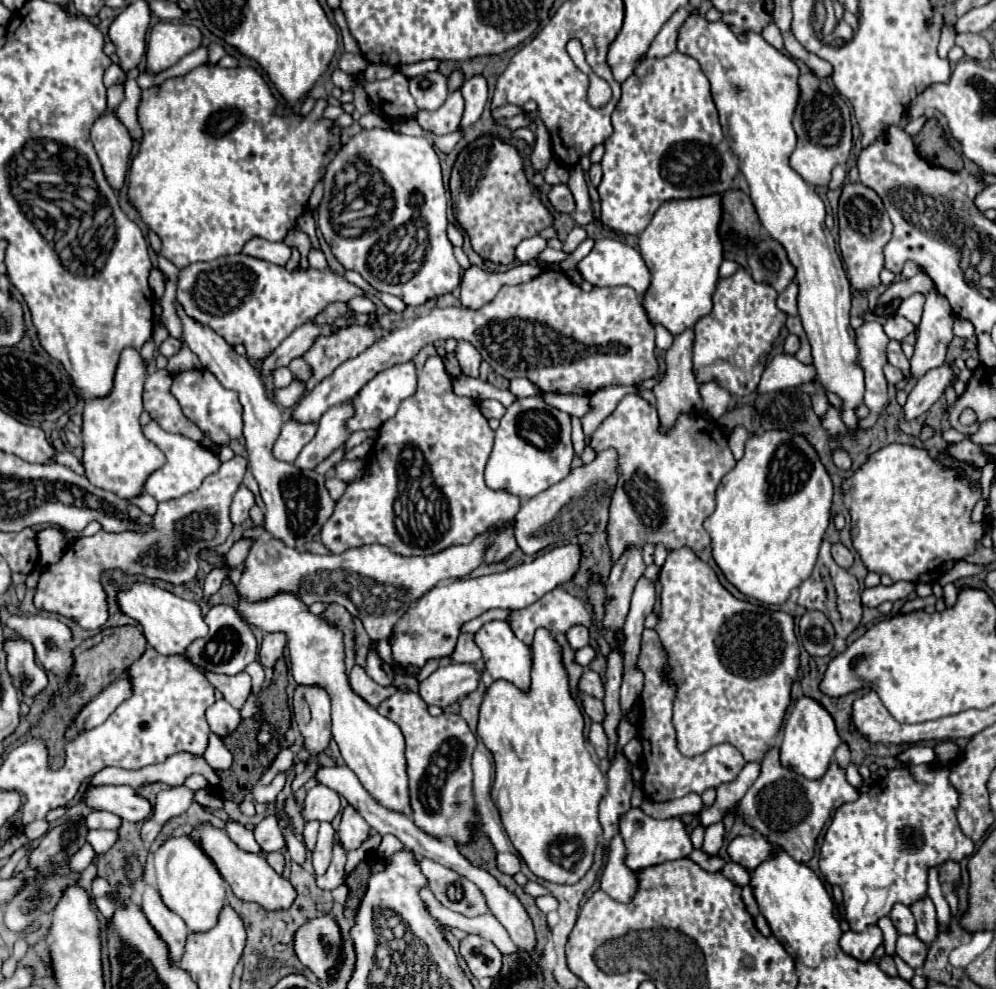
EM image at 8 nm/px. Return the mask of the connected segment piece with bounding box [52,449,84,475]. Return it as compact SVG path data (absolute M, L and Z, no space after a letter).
M56 451L54 453L54 457L52 457L52 461L58 461L60 465L66 465L66 467L70 467L72 471L76 471L76 473L80 473L80 475L84 475L84 469L82 469L82 463L72 455L72 451Z

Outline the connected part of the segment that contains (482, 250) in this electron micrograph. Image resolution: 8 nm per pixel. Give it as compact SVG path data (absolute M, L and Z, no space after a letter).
M480 137L458 155L450 177L450 191L456 221L470 235L474 251L486 261L512 263L516 245L526 237L538 235L554 221L526 179L518 151L498 139Z

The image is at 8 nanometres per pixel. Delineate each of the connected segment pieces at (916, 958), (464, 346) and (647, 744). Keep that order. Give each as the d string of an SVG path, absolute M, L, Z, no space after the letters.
M900 935L896 941L896 955L906 961L912 969L922 967L928 947L916 935Z
M460 339L460 341L458 341L458 347L456 347L456 357L458 357L458 361L460 361L460 367L462 367L462 373L464 373L464 375L478 377L478 369L480 369L482 357L480 357L480 353L476 351L476 347L472 347L472 343Z
M654 629L642 631L640 641L640 653L636 667L644 673L644 689L640 693L642 703L642 715L638 721L638 739L642 743L642 793L646 799L654 803L664 803L676 797L684 797L688 793L704 793L710 787L718 787L722 783L730 783L738 777L742 767L746 765L742 753L732 745L716 745L710 751L696 755L696 757L684 757L676 747L676 733L672 725L672 703L676 697L676 685L670 683L670 667L668 667L668 653L664 651L658 633Z

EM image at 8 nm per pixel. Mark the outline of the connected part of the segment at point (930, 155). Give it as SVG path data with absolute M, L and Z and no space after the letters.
M928 119L922 131L914 137L918 155L926 159L932 165L938 167L948 167L950 171L960 173L964 167L962 155L958 155L944 139L942 139L942 129L936 123L936 119Z

